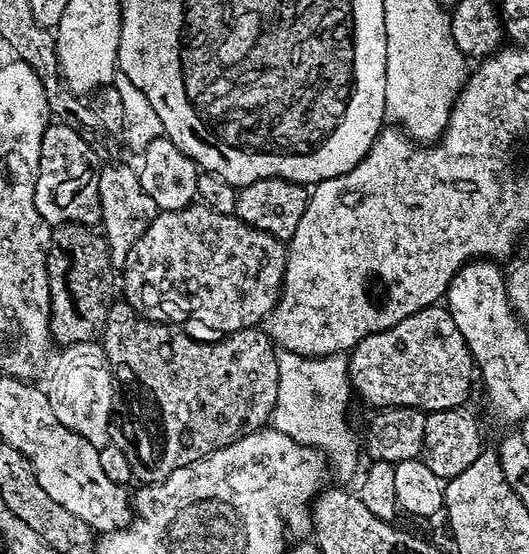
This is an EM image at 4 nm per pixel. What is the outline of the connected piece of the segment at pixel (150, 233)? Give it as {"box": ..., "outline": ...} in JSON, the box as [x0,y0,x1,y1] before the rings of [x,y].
{"box":[122,204,288,342],"outline":[[[191,204],[182,210],[163,210],[155,213],[147,221],[146,229],[139,233],[138,237],[129,244],[125,251],[126,263],[122,266],[122,290],[124,300],[135,311],[141,312],[151,322],[165,322],[177,329],[183,330],[185,334],[196,339],[198,342],[217,342],[220,333],[226,335],[240,332],[242,329],[257,327],[263,320],[269,318],[278,302],[278,296],[282,292],[282,278],[286,274],[286,255],[288,246],[281,238],[273,238],[268,232],[252,230],[248,224],[244,224],[233,214],[221,215],[212,207],[205,204]]]}

